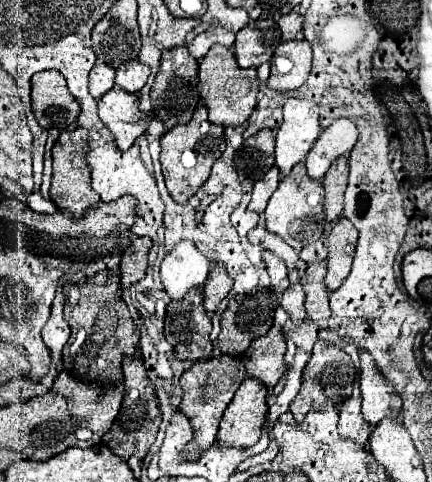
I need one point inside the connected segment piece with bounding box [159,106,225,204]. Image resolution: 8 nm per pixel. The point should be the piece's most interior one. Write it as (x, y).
(187, 155)

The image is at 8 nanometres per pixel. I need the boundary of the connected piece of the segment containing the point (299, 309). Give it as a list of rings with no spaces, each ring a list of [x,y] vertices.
[[[299,282],[291,284],[283,292],[283,296],[281,296],[281,308],[291,316],[295,326],[303,324],[303,320],[305,320],[305,306],[303,306],[303,302],[305,302],[305,292],[303,292],[303,286]]]

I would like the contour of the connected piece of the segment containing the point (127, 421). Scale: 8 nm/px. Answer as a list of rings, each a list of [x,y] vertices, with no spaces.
[[[129,356],[123,360],[123,384],[125,384],[125,394],[123,394],[123,404],[117,414],[117,420],[113,422],[111,430],[101,438],[105,446],[111,448],[113,454],[117,454],[121,460],[129,460],[131,456],[143,460],[155,442],[159,424],[161,424],[161,412],[159,412],[159,402],[153,390],[153,384],[147,378],[147,370],[143,366],[143,360],[139,356]]]

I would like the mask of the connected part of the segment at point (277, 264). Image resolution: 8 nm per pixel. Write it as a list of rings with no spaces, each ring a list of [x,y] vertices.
[[[263,252],[263,260],[267,264],[267,272],[269,272],[269,278],[271,278],[271,288],[277,290],[277,292],[283,292],[289,286],[285,264],[281,260],[277,260],[277,256],[271,254],[271,252]]]

